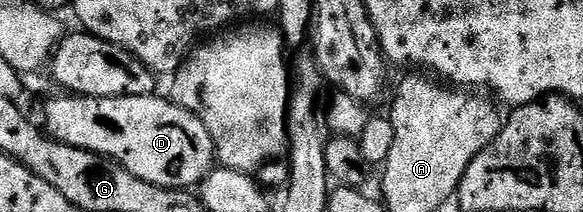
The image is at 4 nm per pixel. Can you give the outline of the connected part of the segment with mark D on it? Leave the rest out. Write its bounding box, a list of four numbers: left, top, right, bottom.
[43,93,217,188]

